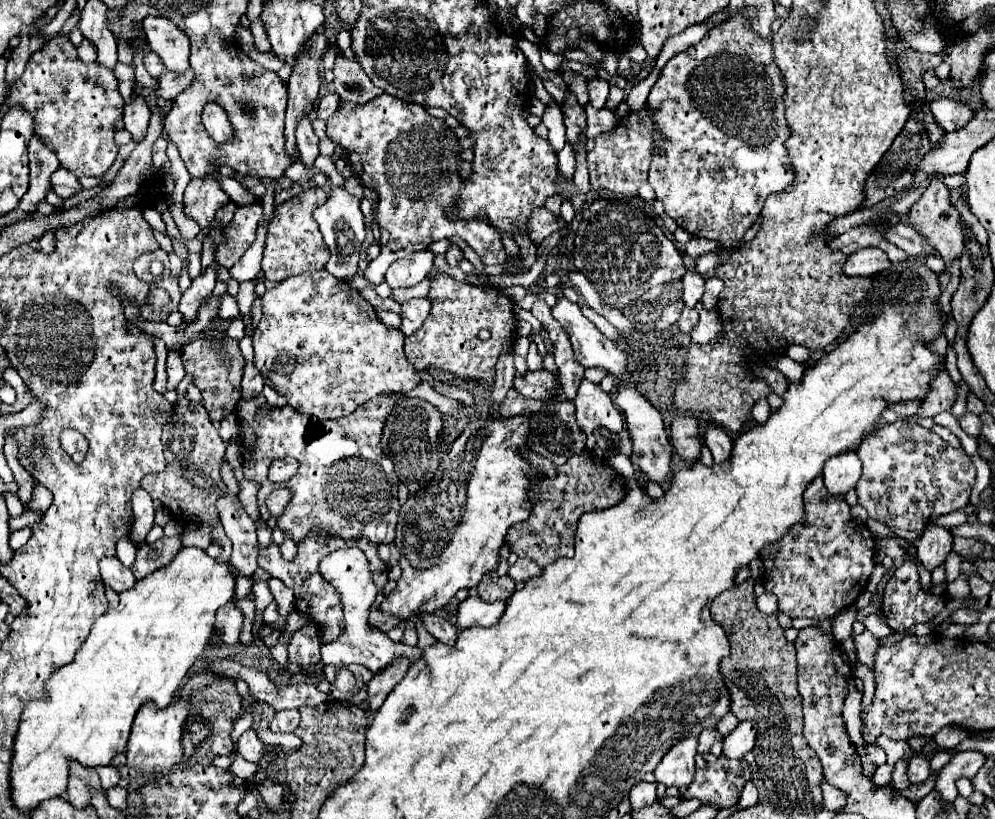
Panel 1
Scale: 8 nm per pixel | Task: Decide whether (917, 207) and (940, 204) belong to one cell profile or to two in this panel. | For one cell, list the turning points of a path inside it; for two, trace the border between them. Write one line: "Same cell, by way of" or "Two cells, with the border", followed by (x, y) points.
Same cell, by way of (921, 209)

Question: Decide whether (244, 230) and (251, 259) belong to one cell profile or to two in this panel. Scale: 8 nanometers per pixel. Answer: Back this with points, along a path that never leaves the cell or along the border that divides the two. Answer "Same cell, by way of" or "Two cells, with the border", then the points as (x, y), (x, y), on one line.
Two cells, with the border (229, 269), (236, 262), (241, 261), (246, 250), (254, 243), (259, 226)

